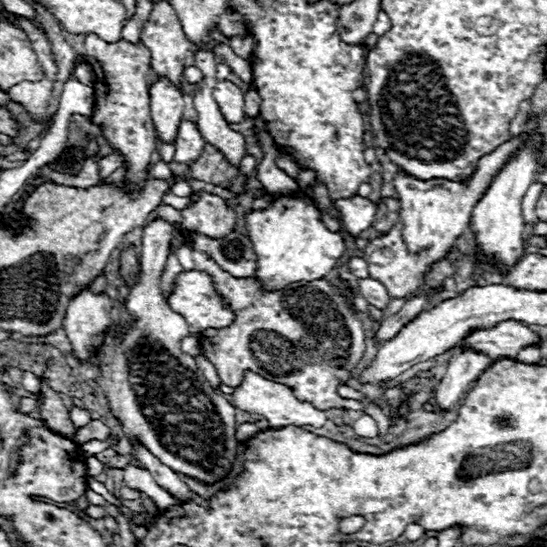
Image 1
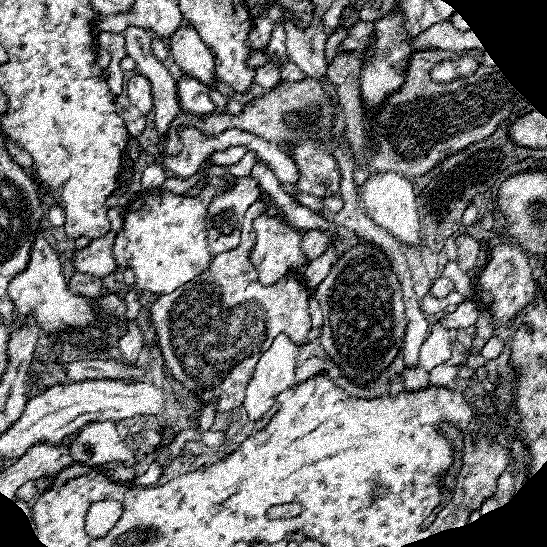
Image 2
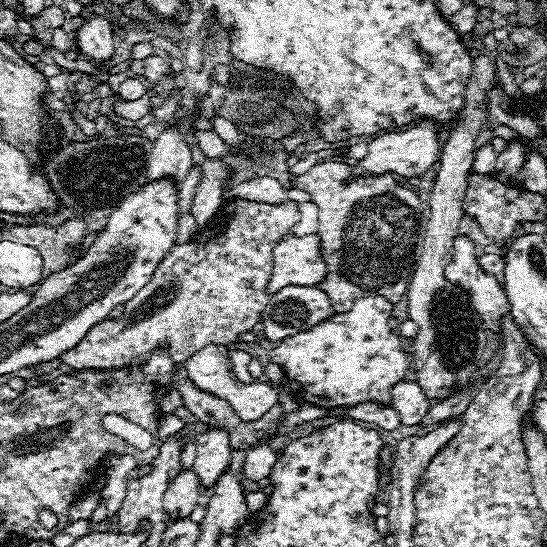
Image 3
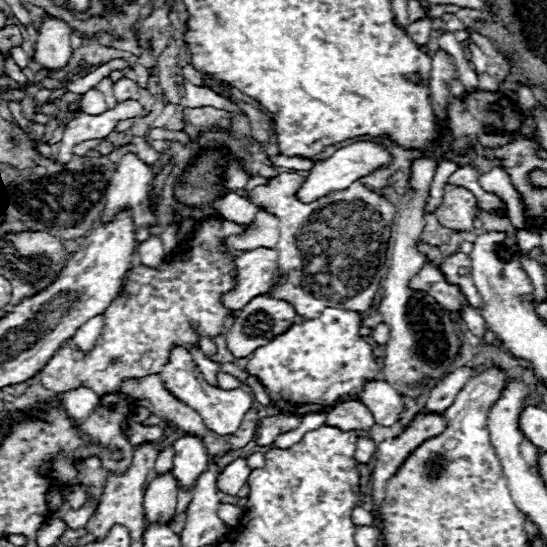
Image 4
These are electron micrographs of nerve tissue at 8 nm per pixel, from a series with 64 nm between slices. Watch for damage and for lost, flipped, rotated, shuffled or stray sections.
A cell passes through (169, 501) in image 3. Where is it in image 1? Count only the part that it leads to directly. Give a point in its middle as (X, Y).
(166, 107)

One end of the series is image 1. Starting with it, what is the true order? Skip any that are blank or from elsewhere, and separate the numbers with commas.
1, 2, 4, 3

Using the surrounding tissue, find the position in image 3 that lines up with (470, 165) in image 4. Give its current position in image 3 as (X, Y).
(505, 161)

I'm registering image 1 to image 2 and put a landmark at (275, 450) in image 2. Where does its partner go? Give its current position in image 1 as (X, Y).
(327, 468)

